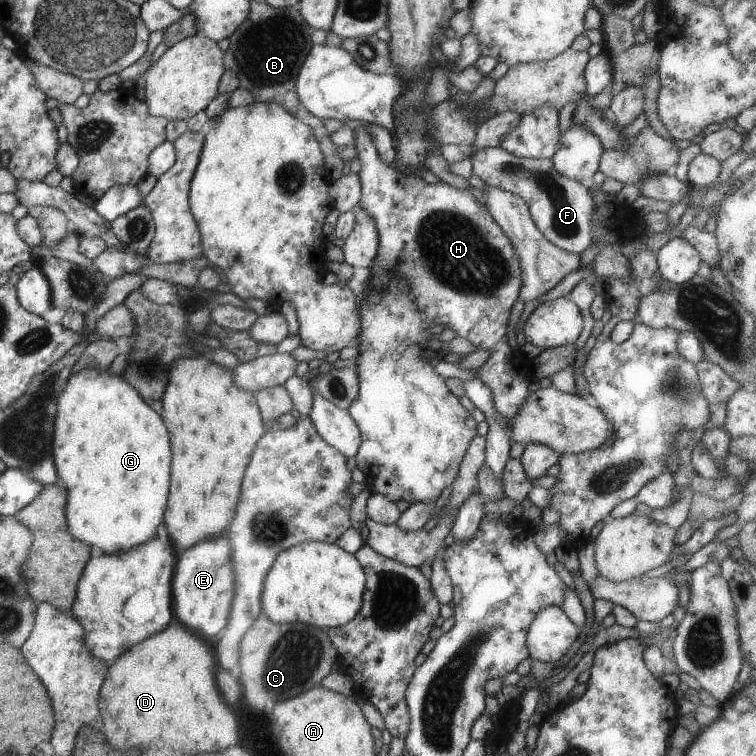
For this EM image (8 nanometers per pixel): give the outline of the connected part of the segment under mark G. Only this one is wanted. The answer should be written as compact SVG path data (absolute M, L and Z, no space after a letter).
M88 367L72 373L65 382L64 390L61 390L57 398L57 411L53 426L53 457L55 460L57 475L64 480L67 488L67 503L65 508L68 528L70 534L82 542L88 543L91 548L101 548L106 554L120 554L121 552L133 549L136 545L146 542L152 537L156 537L158 526L162 524L164 518L164 506L168 500L168 490L170 490L170 440L168 440L168 430L162 422L162 416L156 414L148 402L138 394L136 387L133 387L122 375L112 375L106 369L95 369Z

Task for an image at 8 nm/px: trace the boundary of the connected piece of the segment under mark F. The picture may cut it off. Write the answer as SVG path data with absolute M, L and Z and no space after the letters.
M502 147L477 148L471 154L473 174L490 187L521 196L529 206L538 230L558 248L581 254L593 242L593 220L596 218L591 192L580 181L562 176L551 159L517 157Z

